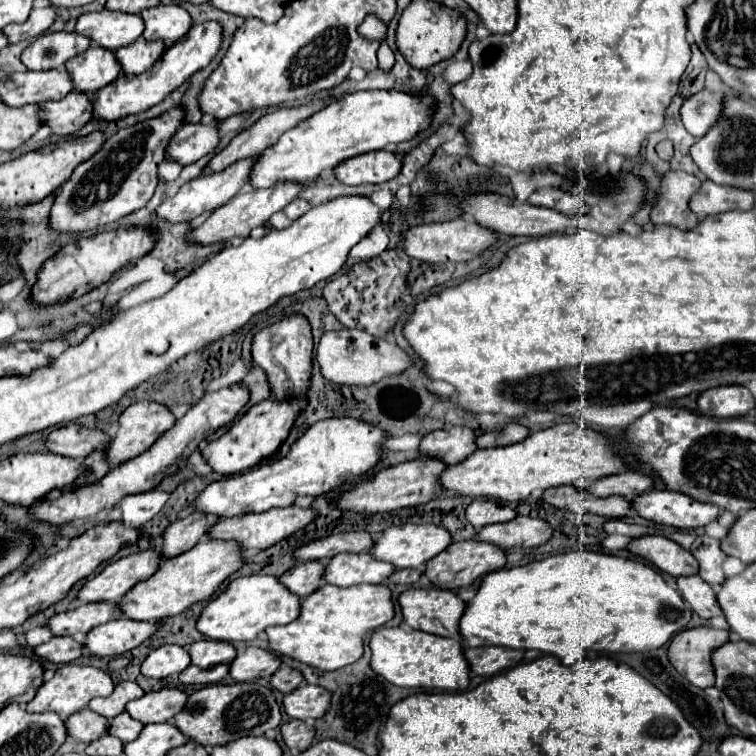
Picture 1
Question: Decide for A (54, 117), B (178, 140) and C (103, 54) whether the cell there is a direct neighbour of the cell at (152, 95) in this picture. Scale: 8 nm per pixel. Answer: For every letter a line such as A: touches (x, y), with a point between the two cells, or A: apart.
A: touches (92, 105)
B: apart
C: touches (106, 84)

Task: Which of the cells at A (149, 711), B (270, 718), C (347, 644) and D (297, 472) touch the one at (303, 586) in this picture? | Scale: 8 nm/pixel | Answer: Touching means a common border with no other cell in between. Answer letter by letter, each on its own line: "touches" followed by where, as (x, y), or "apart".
A: apart
B: apart
C: touches (312, 592)
D: apart

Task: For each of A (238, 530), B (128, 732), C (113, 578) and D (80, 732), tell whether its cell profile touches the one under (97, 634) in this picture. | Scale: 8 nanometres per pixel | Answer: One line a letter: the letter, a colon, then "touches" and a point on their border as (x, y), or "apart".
A: apart
B: apart
C: apart
D: apart

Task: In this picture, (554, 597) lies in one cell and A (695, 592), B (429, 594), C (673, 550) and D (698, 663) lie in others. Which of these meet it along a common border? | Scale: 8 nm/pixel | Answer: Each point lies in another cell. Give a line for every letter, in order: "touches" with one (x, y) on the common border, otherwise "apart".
A: touches (683, 597)
B: touches (460, 620)
C: touches (654, 567)
D: touches (678, 632)

